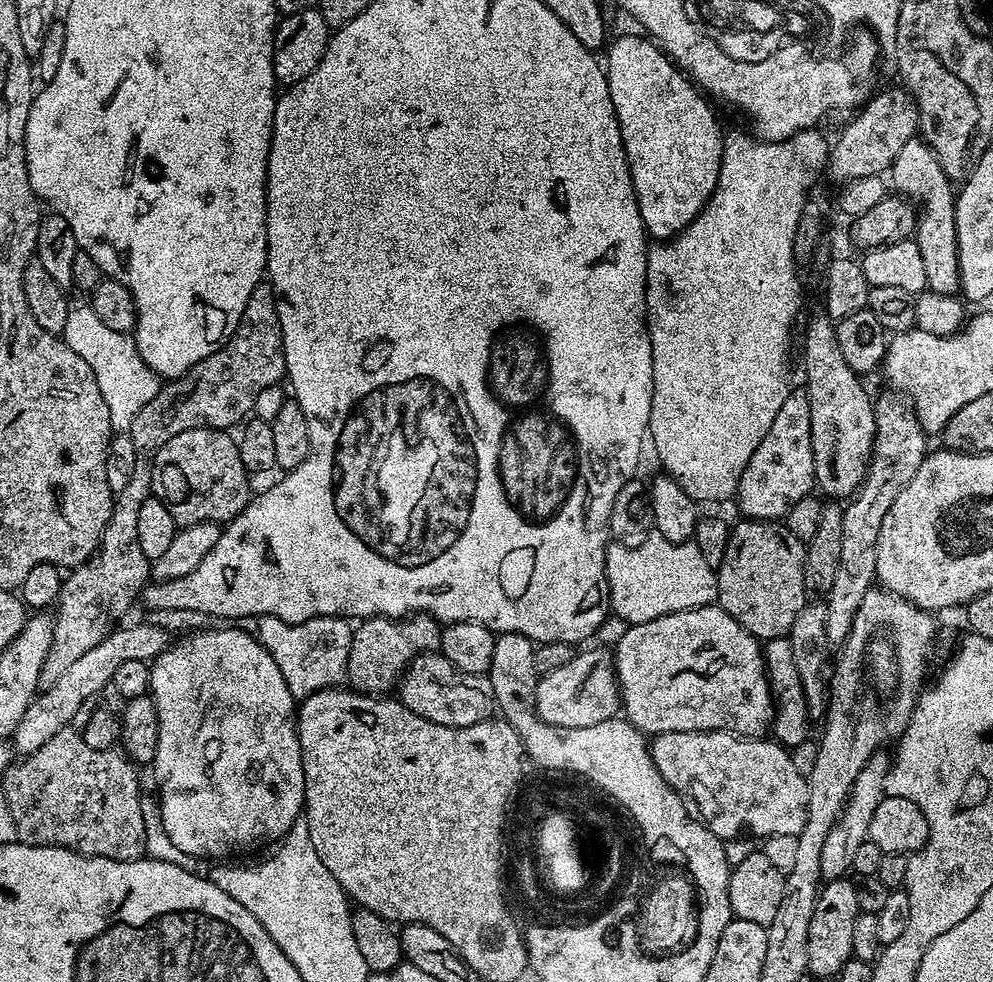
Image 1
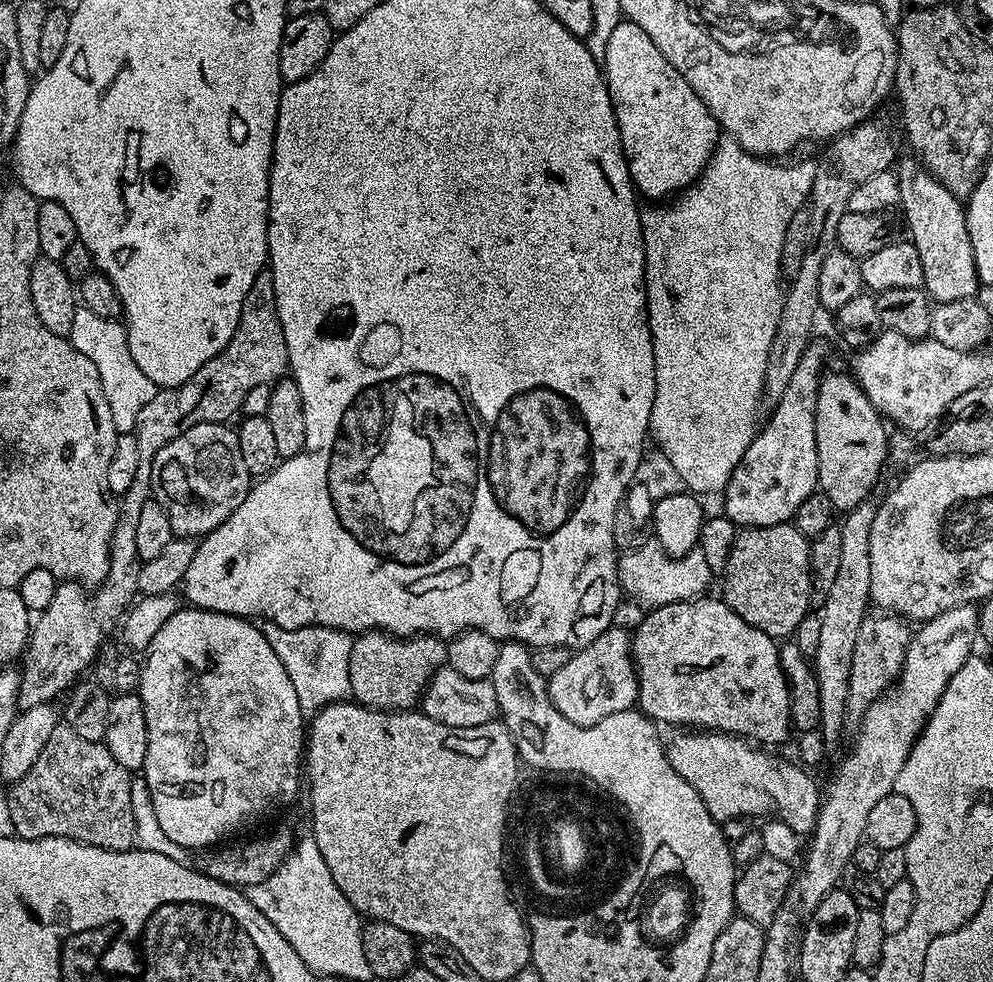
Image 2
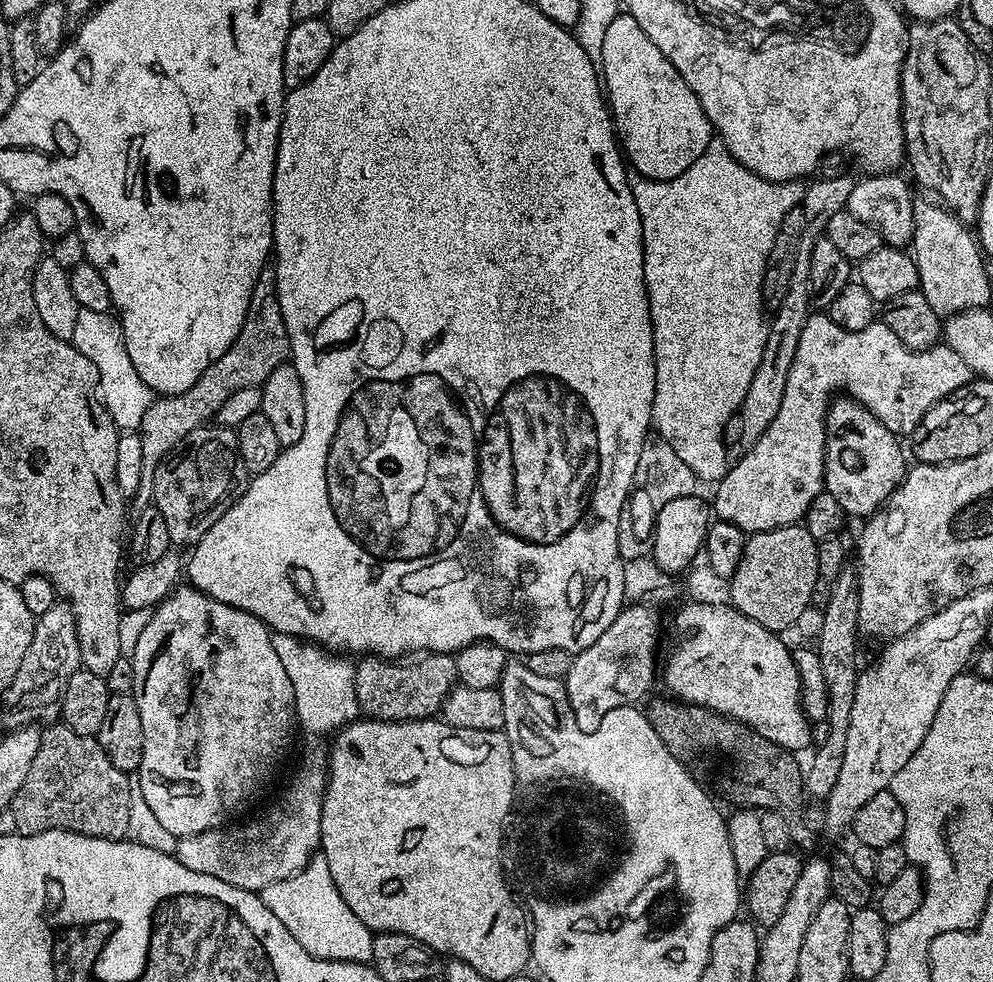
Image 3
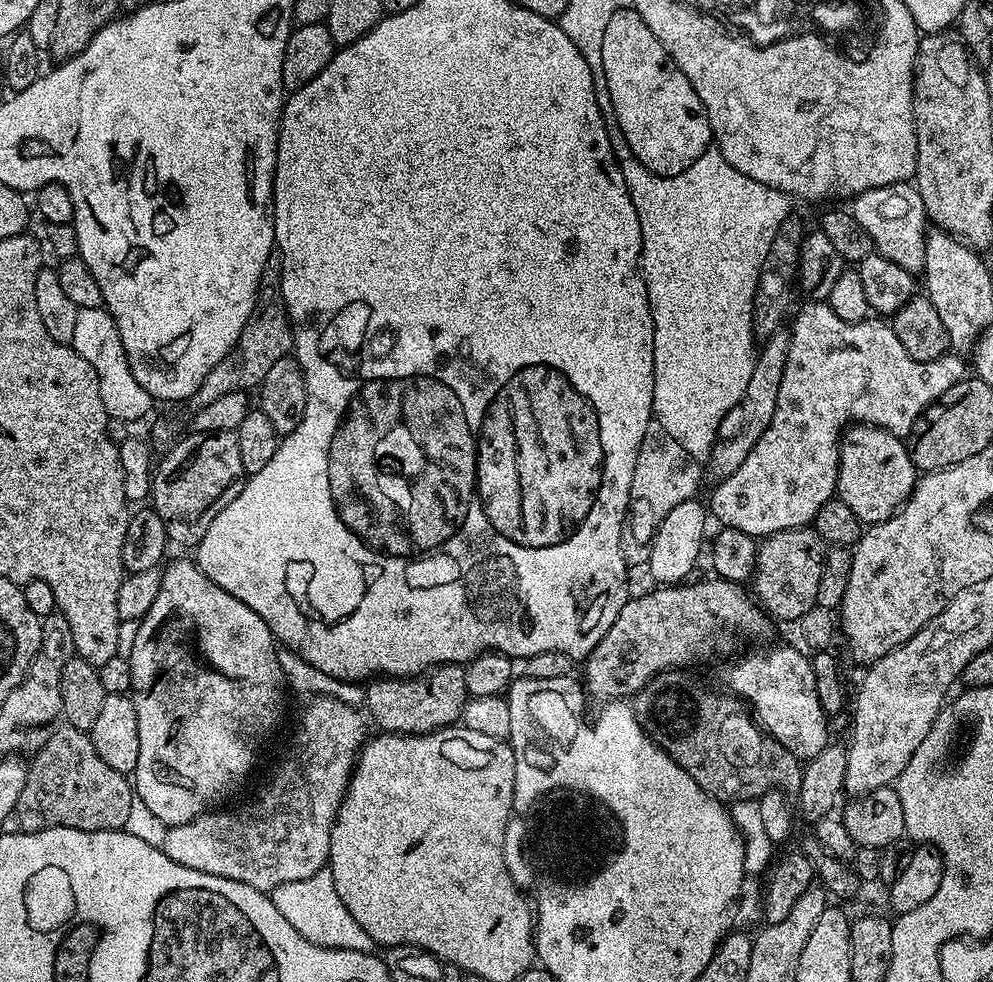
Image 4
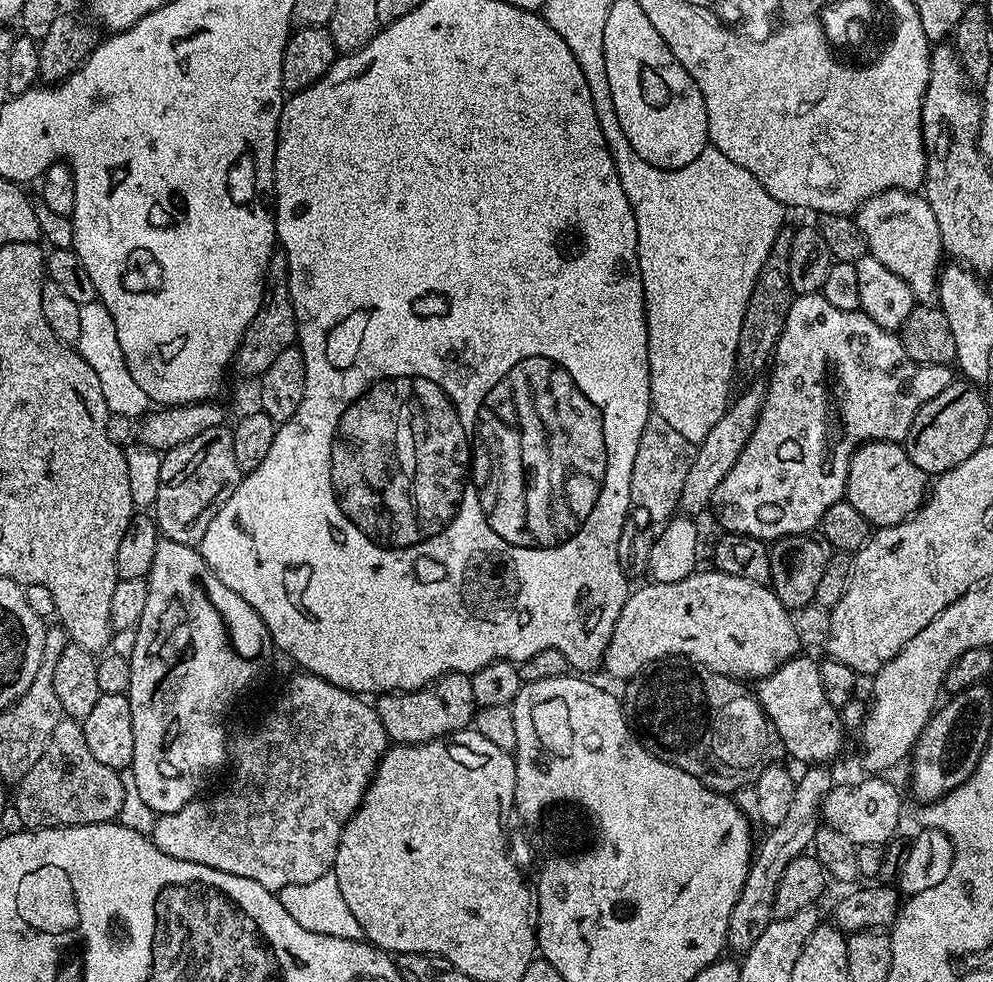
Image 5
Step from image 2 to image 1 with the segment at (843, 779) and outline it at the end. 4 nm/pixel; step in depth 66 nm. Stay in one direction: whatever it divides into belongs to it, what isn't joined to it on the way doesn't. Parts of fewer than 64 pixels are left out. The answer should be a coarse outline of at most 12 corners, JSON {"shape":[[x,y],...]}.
{"shape":[[889,757],[862,766],[820,855],[821,881],[852,872],[885,798]]}

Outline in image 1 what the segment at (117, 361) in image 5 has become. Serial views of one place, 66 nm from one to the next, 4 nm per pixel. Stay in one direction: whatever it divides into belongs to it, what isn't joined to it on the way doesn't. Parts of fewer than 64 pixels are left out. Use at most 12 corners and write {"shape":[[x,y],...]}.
{"shape":[[90,306],[69,311],[62,339],[86,358],[113,433],[131,433],[161,377],[129,333]]}

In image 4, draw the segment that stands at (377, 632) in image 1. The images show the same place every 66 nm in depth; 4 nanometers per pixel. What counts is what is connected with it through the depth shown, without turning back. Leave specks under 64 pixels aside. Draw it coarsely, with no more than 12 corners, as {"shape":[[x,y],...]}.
{"shape":[[459,664],[376,678],[363,707],[384,734],[453,727],[470,699]]}

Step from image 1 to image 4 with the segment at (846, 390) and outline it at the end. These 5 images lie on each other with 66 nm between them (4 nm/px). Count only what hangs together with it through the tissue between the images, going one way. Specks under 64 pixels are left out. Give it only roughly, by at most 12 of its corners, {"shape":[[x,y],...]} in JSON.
{"shape":[[857,423],[840,437],[836,496],[861,525],[916,489],[903,439]]}

